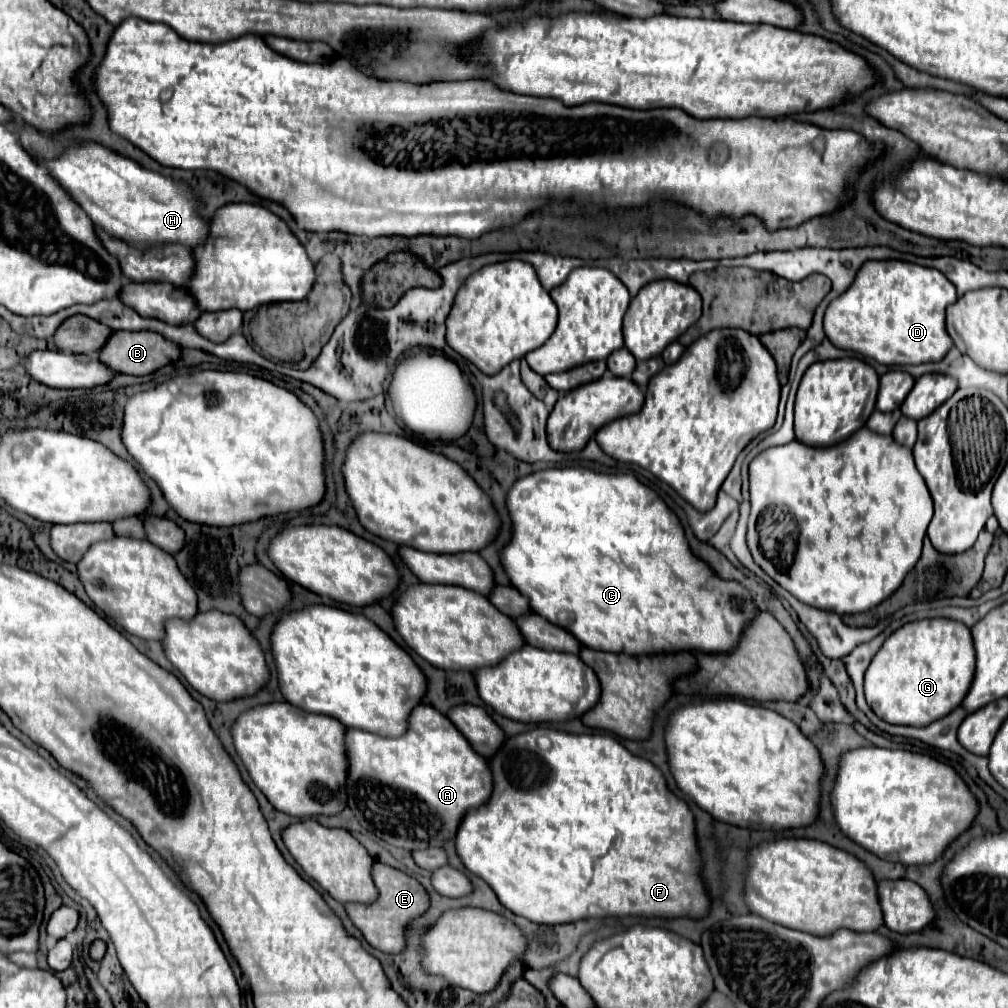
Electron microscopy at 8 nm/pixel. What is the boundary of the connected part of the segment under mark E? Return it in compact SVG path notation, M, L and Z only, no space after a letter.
M376 862L374 864L374 882L380 890L380 896L374 904L346 904L346 912L354 926L364 934L370 946L386 952L386 954L400 954L406 950L406 926L426 914L430 908L430 896L426 888L412 876Z

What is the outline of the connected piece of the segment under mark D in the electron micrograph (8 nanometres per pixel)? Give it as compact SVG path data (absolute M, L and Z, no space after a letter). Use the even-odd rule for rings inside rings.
M868 260L858 270L852 286L846 294L834 298L824 314L824 334L836 346L844 350L854 350L862 356L874 358L886 366L904 366L904 364L924 364L936 362L946 356L954 346L944 328L946 306L958 300L952 282L934 268L922 268L912 262L902 260Z

